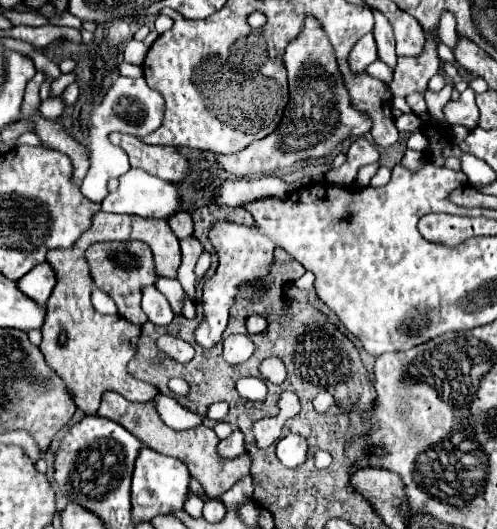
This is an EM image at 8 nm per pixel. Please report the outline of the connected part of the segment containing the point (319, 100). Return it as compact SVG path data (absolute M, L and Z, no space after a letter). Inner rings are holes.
M306 17L300 35L288 43L284 51L284 67L288 71L290 99L284 109L280 125L274 133L260 141L254 141L244 151L218 155L218 163L228 173L240 177L260 177L272 171L282 171L302 159L316 157L316 153L328 153L336 149L336 137L362 137L372 129L372 119L352 105L348 89L344 87L342 73L336 63L334 49L322 25L314 17ZM310 139L316 139L316 145Z

